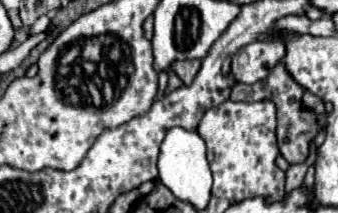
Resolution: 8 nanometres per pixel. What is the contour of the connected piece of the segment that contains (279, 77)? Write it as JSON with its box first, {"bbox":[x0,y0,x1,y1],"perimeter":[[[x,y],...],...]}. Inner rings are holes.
{"bbox":[231,62,321,164],"perimeter":[[[281,62],[271,70],[271,74],[265,80],[257,82],[257,84],[235,84],[233,92],[231,92],[231,100],[243,100],[243,102],[273,100],[273,104],[277,106],[277,144],[279,144],[281,156],[289,164],[303,164],[309,156],[311,142],[321,132],[321,116],[317,116],[313,110],[309,110],[301,104],[303,92],[305,90],[293,80],[293,76],[289,76],[285,64],[281,64]]]}

